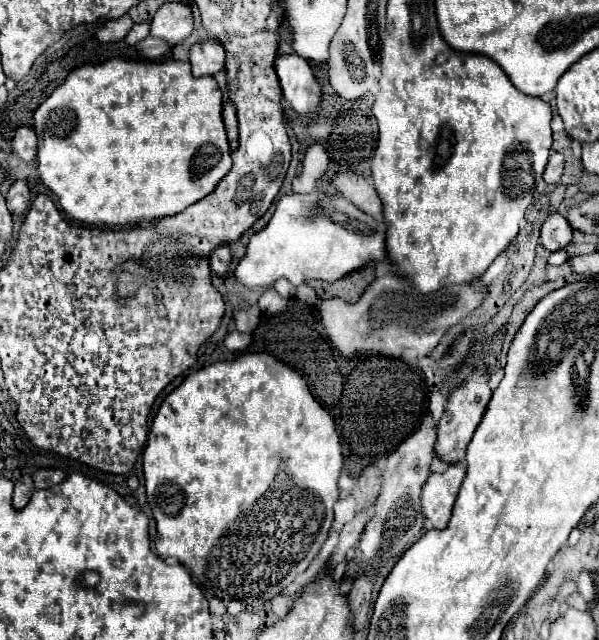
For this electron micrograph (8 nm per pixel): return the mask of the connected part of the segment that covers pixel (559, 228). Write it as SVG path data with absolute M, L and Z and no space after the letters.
M559 212L549 214L549 218L541 226L541 246L555 252L559 248L565 248L571 242L573 228L569 226L567 218Z

